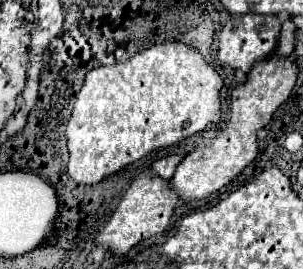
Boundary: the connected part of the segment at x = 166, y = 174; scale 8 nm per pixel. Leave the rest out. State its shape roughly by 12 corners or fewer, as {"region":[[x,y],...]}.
{"region":[[183,156],[161,158],[153,164],[157,176],[171,180]]}

